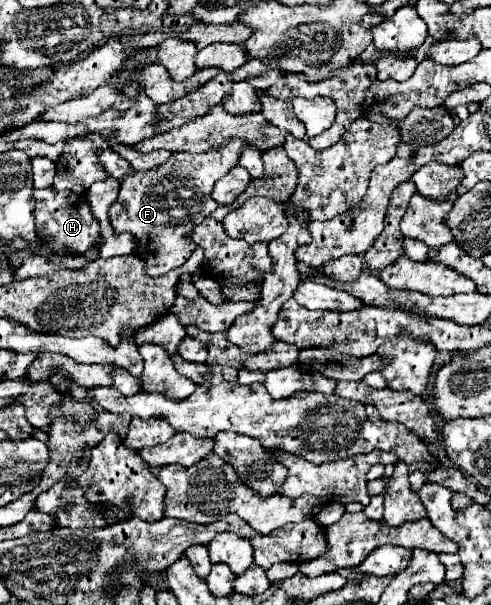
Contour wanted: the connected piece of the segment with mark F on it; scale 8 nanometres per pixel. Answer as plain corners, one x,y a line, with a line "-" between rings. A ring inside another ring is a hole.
226,139
222,147
212,147
200,155
172,153
170,159
150,171
132,171
122,179
116,203
110,207
110,223
116,233
132,233
138,239
138,249
146,255
146,275
160,277
180,267
196,249
186,233
206,219
218,203
212,199
214,183
226,175
236,163
238,155
248,147
242,139

